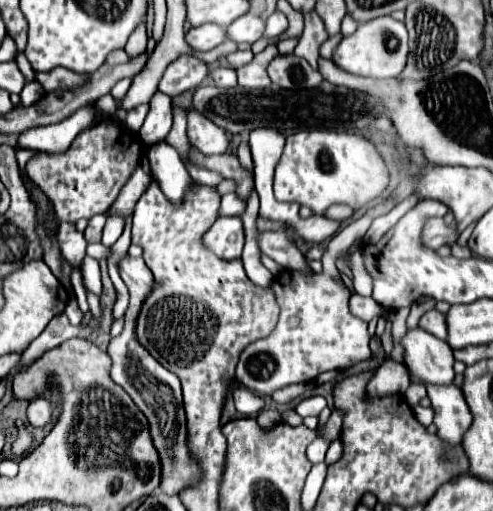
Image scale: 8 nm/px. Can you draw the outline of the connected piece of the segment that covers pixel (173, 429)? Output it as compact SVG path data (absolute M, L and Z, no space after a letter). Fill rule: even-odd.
M127 256L121 262L121 278L127 282L129 288L130 302L127 312L125 312L125 330L121 336L113 338L107 354L113 360L113 368L111 368L111 376L113 380L133 398L133 402L141 408L141 412L145 412L145 416L149 418L151 424L151 432L153 432L153 442L157 444L157 452L161 452L161 462L163 462L163 480L161 480L161 488L169 494L179 494L183 490L183 486L191 486L199 480L201 472L197 462L189 456L187 444L185 444L185 412L183 412L183 398L181 398L181 384L179 378L169 372L167 368L163 368L145 348L141 348L141 344L137 344L135 336L133 336L133 324L135 324L135 316L137 310L148 296L153 286L153 274L151 270L143 264L143 260L139 258L131 258Z

